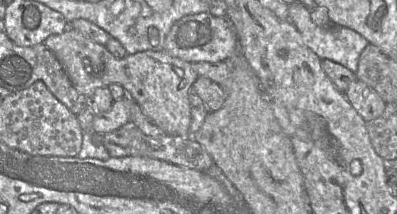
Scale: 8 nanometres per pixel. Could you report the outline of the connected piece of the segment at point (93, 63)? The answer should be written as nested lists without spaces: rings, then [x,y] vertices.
[[[69,28],[61,34],[48,36],[43,44],[59,59],[79,93],[88,95],[98,87],[119,84],[166,135],[190,137],[189,92],[199,77],[193,70],[192,63],[175,57],[166,50],[142,51],[117,59],[105,45]]]

